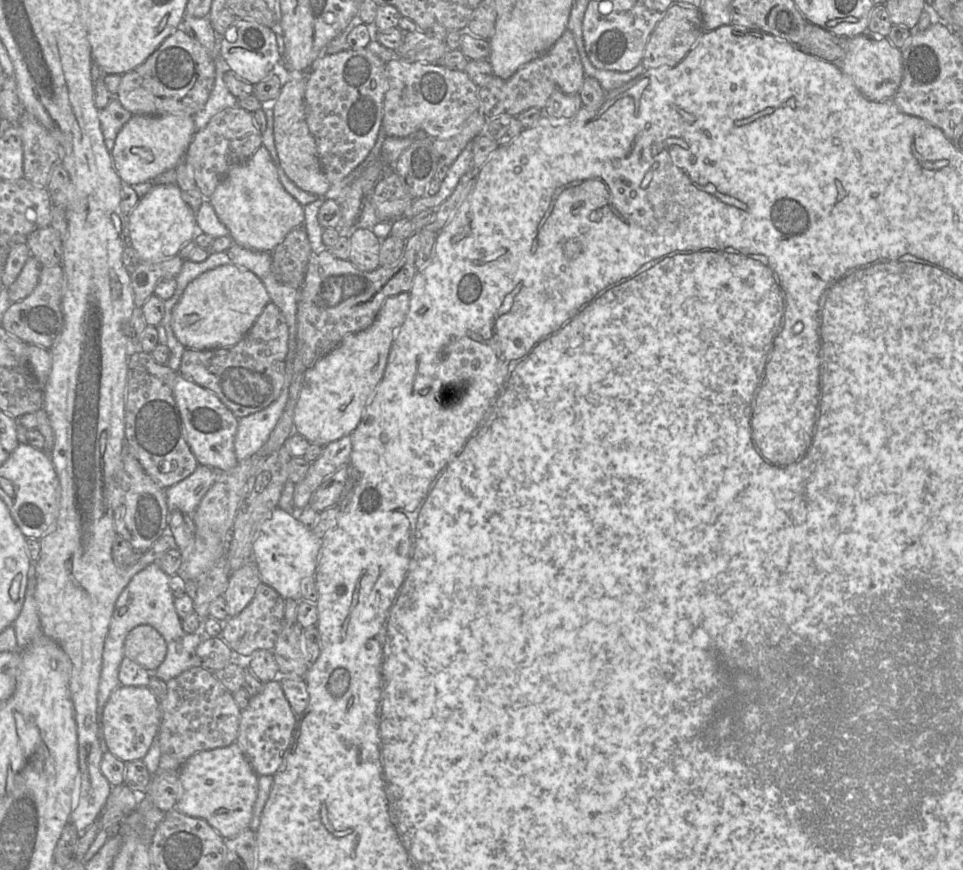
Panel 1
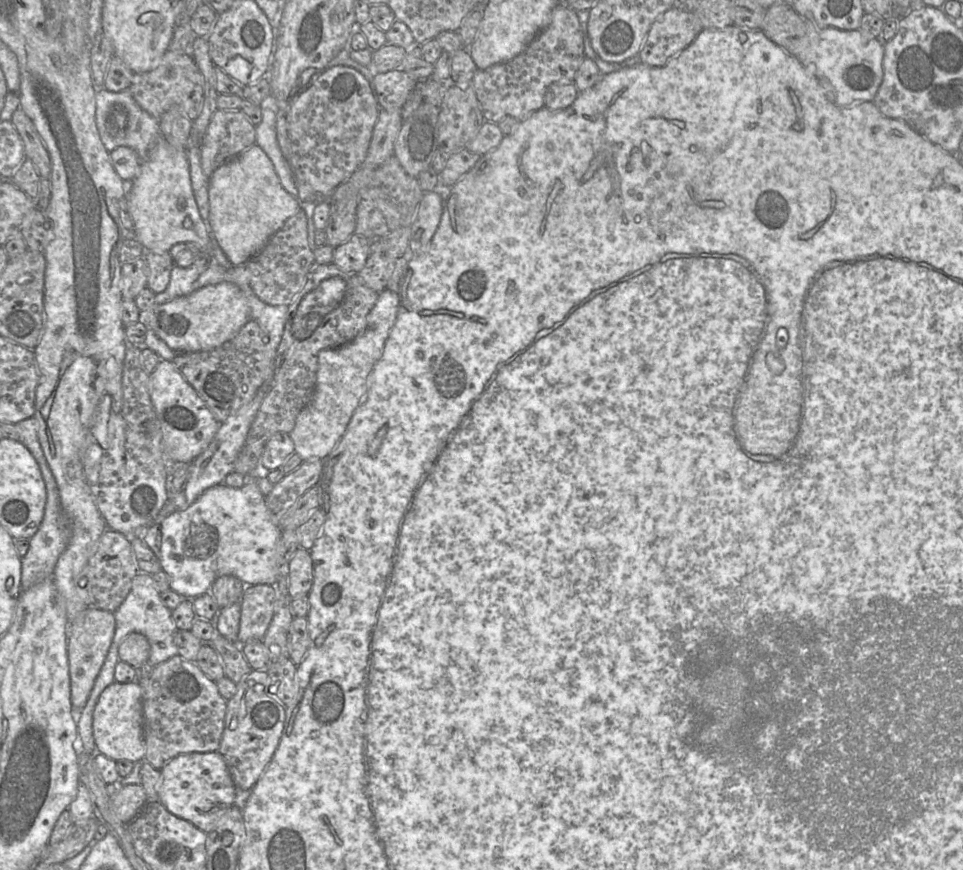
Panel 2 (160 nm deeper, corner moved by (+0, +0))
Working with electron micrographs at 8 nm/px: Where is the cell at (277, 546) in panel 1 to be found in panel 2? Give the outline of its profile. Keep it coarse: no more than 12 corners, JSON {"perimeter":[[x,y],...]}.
{"perimeter":[[251,476],[141,536],[184,599],[278,580],[282,530]]}

